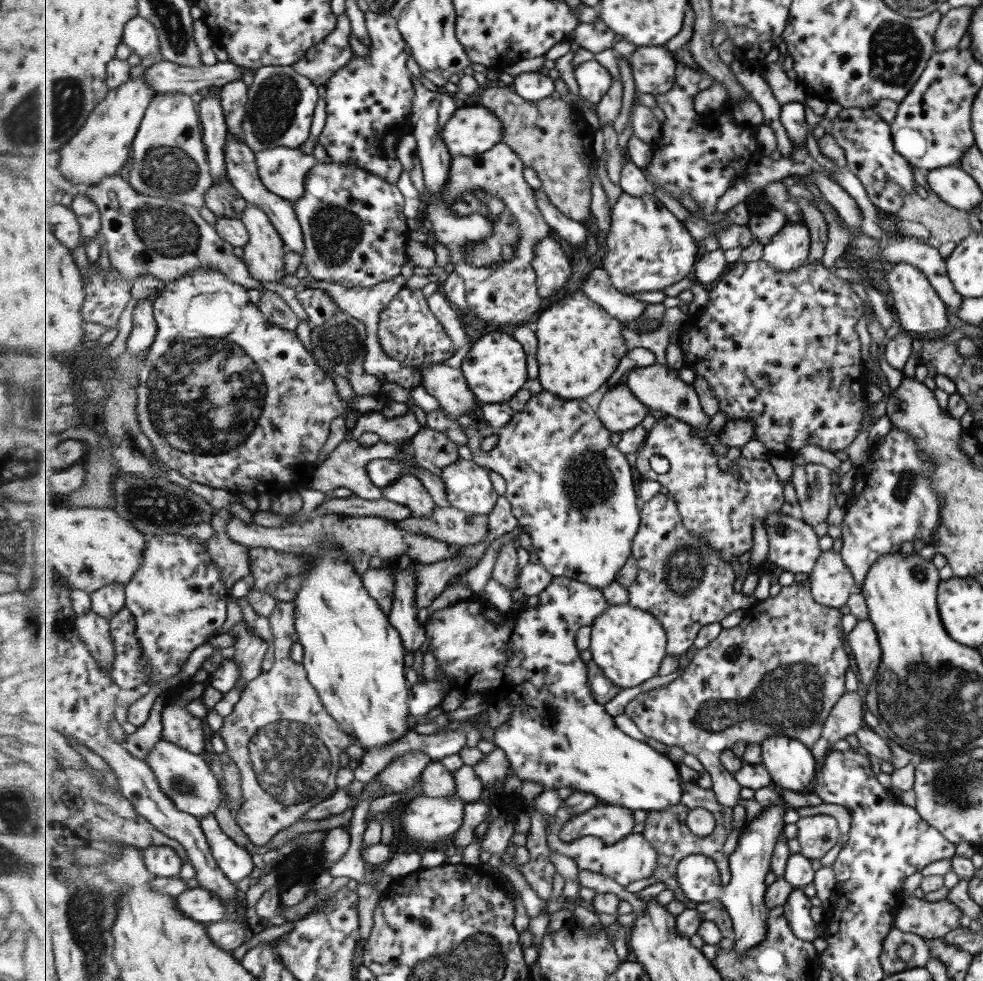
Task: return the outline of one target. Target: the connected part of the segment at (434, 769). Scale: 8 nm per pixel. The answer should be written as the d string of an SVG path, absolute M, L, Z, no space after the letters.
M432 761L424 771L422 794L429 797L448 797L458 793L456 775L442 761Z

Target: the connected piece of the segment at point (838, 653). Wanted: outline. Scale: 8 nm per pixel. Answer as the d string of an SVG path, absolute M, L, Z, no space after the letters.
M810 579L794 583L792 586L783 587L781 592L776 597L770 597L766 600L759 600L756 604L746 610L745 617L741 624L731 629L723 629L717 639L714 639L707 647L695 651L687 660L687 668L683 675L674 679L668 685L657 687L651 691L640 693L626 707L626 713L630 715L642 732L646 736L655 738L660 742L670 746L680 746L688 753L695 755L703 763L704 768L710 772L713 779L712 790L716 792L718 802L724 807L736 808L742 800L742 786L737 782L735 774L724 766L723 754L728 749L734 748L738 742L746 742L748 745L767 742L770 736L792 736L802 740L809 749L820 740L823 732L824 724L827 722L827 717L831 714L831 708L839 702L844 696L844 674L848 668L848 654L842 642L842 612L840 610L832 610L822 606L819 601L814 602L814 593L811 592Z

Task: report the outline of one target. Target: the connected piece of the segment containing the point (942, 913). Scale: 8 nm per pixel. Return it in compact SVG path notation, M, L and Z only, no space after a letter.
M904 897L898 906L894 926L902 932L938 938L961 926L962 910L950 900L928 902Z

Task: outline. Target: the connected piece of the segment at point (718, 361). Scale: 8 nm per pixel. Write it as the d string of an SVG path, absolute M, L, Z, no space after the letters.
M768 260L737 263L721 277L720 282L709 292L708 306L703 313L697 316L692 323L684 326L681 333L681 349L685 355L685 367L690 368L697 376L703 376L709 383L715 397L719 399L720 411L727 413L728 421L752 420L756 421L756 434L754 438L764 442L770 453L785 455L793 458L804 448L805 444L812 443L821 446L824 450L836 452L844 450L858 434L864 410L869 403L864 398L865 387L870 383L869 374L866 373L862 362L862 344L856 334L856 324L864 312L860 296L848 286L848 282L842 282L837 275L832 274L832 269L822 264L806 264L794 272L780 272L776 270Z

